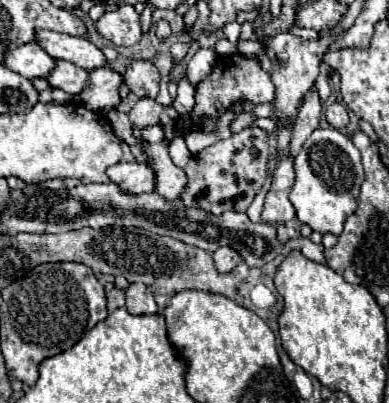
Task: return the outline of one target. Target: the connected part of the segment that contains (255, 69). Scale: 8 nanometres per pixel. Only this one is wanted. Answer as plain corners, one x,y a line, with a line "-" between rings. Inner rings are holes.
234,54
234,56
218,56
216,60
216,66
212,68
212,74
202,80
198,86
196,86
196,106
190,114
184,114
180,116
178,120
178,126
188,132
192,128
204,128
204,130
214,130
216,128
216,120
236,102
240,100
248,100
252,104
264,104
264,102
270,102
274,96
274,84
270,80
270,74
264,72
258,62
254,58
246,58
242,54
-
208,116
208,122
200,124
200,118

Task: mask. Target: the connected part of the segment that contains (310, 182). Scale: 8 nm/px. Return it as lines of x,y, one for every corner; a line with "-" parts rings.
318,128
304,142
300,154
294,160
296,184
290,190
290,202
296,208
300,222
308,224
316,232
342,234
346,218
358,206
358,192
364,180
360,152
348,136
336,128

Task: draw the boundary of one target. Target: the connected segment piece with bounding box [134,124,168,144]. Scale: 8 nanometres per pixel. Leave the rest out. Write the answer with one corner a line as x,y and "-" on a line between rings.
158,124
148,126
148,128
142,128
142,130
134,130
134,134
136,134
138,138
150,142
150,144
154,144
154,142
166,142
166,140
168,140
168,138
164,136
164,130
162,130

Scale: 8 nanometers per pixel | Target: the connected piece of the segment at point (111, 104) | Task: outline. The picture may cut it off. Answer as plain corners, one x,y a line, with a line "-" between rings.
108,66
94,70
90,72
90,86
82,94
78,94
78,100
92,112
106,116
110,108
116,108
120,104
118,90
122,82
124,82
124,76

